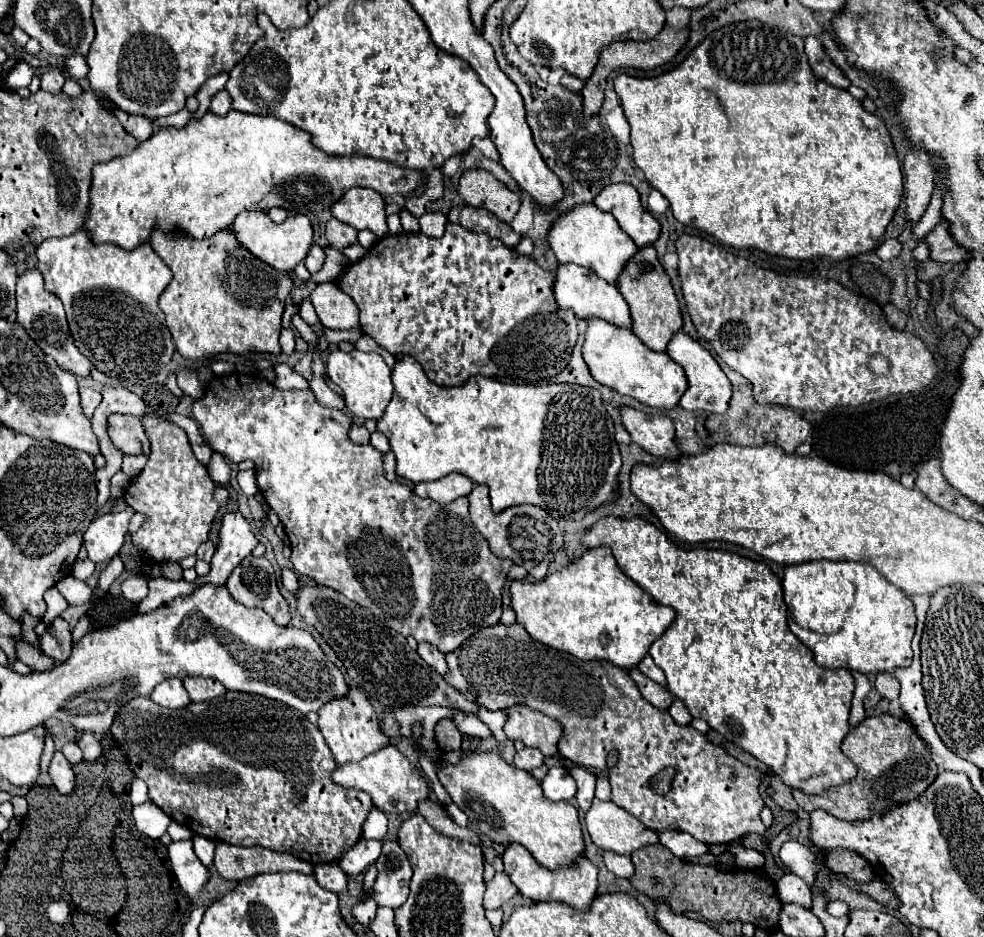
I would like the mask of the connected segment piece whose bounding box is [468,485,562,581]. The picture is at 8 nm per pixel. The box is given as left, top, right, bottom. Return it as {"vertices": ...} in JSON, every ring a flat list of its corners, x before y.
{"vertices":[[474,485,474,489,468,495,468,501,470,517,476,529,488,541,490,551,500,559,510,559,512,563,522,565,528,571,528,575,532,575,536,581,542,581,548,573,548,565,554,561,556,551,562,547,562,531,558,527,558,521,536,505,516,505,508,507,502,513,494,513,490,507,486,485]]}

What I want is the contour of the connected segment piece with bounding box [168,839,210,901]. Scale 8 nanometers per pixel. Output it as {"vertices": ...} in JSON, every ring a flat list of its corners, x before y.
{"vertices":[[184,839,184,841,172,841,168,845,168,853,170,853,170,863,172,869,178,877,180,889,184,891,184,895,192,901,198,897,198,893,204,889,206,881,210,879,208,869,200,863,200,859,196,857,194,849,192,849,192,839]]}

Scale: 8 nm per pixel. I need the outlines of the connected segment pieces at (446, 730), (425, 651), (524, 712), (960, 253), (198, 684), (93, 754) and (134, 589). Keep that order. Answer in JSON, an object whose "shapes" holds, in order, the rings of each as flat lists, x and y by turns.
{"shapes":[[[452,719,438,721,434,733,436,733,436,741,438,741,438,745,442,749,460,749,462,733,456,729,456,725,452,723]],[[418,643,418,655,420,655,430,667,434,667,440,675,446,675,446,673,448,673,448,665,446,665,446,661,444,661,444,655,442,655,434,645]],[[516,705,506,709,508,711,508,721,504,725,504,731,508,739,520,739,528,747,540,749,546,757,552,757,558,753,558,741,562,737,562,725,540,713,532,711,530,707]],[[938,223,928,235,926,235,926,245,930,247,930,259,938,263,962,263,968,253,960,249,952,237,948,237,948,225]],[[186,677,184,679,184,687,188,689,188,695,192,697,194,703,202,703,202,701,210,701,214,697,224,695,224,685,220,685,220,681,216,679,202,679,202,677]],[[82,733,78,747,82,749,82,761,96,761,102,755,102,745,92,733]],[[132,575,122,583,122,597,130,603,140,603,148,595,148,585,142,575]]]}

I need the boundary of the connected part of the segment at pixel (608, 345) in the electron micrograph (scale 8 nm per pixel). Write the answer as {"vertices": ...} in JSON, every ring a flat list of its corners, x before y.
{"vertices":[[600,317,586,319,586,341,582,353,594,381,650,407,674,409,680,401,680,393,688,387,684,369,680,369,668,353,648,349,630,329,618,327]]}

